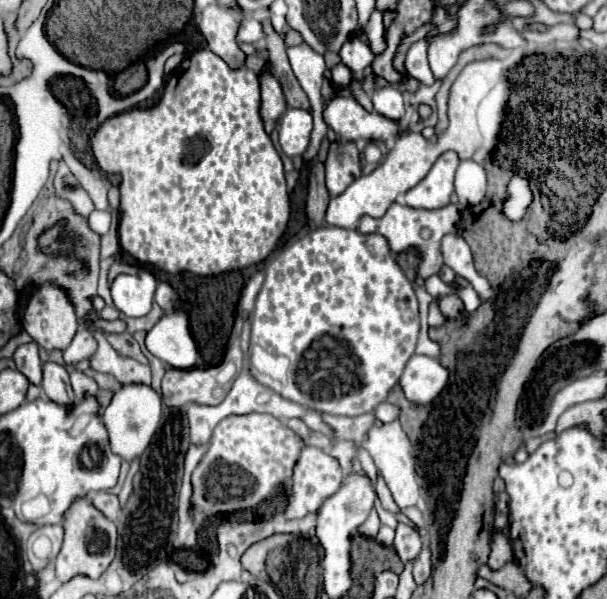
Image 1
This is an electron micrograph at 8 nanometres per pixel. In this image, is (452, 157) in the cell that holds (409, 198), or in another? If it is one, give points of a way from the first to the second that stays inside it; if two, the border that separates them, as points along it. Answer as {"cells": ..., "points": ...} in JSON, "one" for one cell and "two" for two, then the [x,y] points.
{"cells":"one","points":[[432,198]]}

